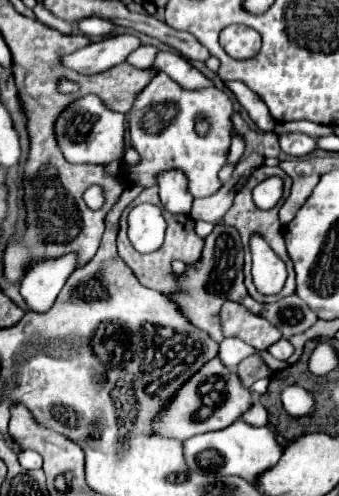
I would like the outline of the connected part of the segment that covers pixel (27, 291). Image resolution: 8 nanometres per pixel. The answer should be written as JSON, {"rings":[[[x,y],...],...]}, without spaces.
{"rings":[[[69,254],[57,260],[43,260],[29,266],[21,282],[21,296],[31,312],[47,312],[53,306],[63,284],[75,270],[75,264],[75,256]]]}

